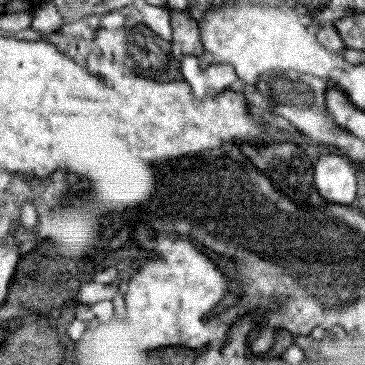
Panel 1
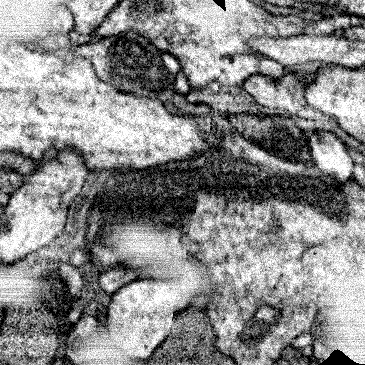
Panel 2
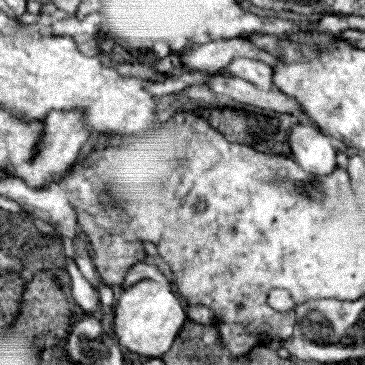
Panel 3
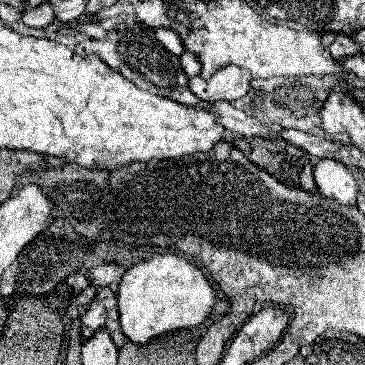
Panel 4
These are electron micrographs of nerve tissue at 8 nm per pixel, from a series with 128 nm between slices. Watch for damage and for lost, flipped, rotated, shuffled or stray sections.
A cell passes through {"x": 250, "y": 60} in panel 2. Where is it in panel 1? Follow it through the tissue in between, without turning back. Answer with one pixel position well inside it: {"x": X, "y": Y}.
{"x": 207, "y": 82}

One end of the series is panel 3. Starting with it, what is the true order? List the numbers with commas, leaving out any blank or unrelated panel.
3, 2, 4, 1

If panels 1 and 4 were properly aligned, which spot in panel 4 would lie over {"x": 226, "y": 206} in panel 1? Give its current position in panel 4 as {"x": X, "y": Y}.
{"x": 230, "y": 218}

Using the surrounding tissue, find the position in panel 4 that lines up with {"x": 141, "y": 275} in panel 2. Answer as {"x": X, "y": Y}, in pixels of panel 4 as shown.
{"x": 144, "y": 263}

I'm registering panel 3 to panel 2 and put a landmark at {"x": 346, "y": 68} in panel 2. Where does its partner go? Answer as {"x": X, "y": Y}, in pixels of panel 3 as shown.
{"x": 333, "y": 71}

